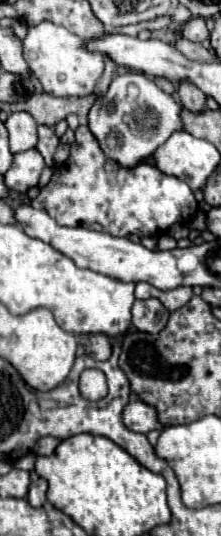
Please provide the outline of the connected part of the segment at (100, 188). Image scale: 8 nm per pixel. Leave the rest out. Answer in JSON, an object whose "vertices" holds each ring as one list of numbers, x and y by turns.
{"vertices":[[87,125,77,127,69,159,63,165,55,165,51,181,31,205,47,211,59,225,91,227,107,231,113,237,161,235,167,233,171,225,189,221,197,211,197,201,185,181,163,175,151,163,139,163,129,169,121,167,105,157]]}

